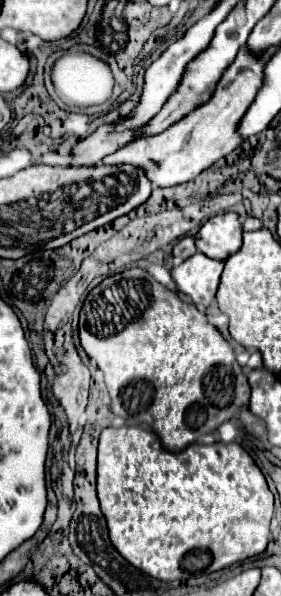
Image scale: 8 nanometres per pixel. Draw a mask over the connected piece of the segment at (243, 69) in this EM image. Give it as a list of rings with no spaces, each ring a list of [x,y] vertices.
[[[242,48],[240,56],[236,56],[232,68],[224,72],[220,86],[216,86],[212,100],[208,100],[204,108],[196,108],[196,112],[192,112],[192,116],[184,116],[184,120],[180,120],[176,128],[170,128],[160,136],[152,136],[152,140],[136,140],[116,150],[114,154],[104,156],[102,164],[130,164],[134,168],[140,168],[158,188],[172,188],[194,180],[200,172],[204,172],[242,144],[240,136],[236,136],[236,124],[248,110],[248,104],[252,104],[252,96],[256,96],[256,92],[260,90],[262,72],[264,60],[252,60],[252,56],[248,56],[248,52],[244,52]]]

